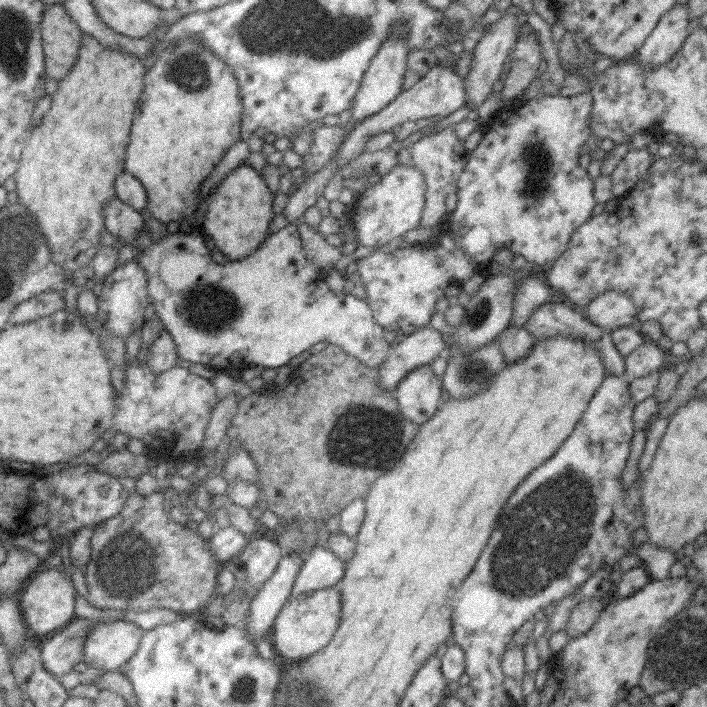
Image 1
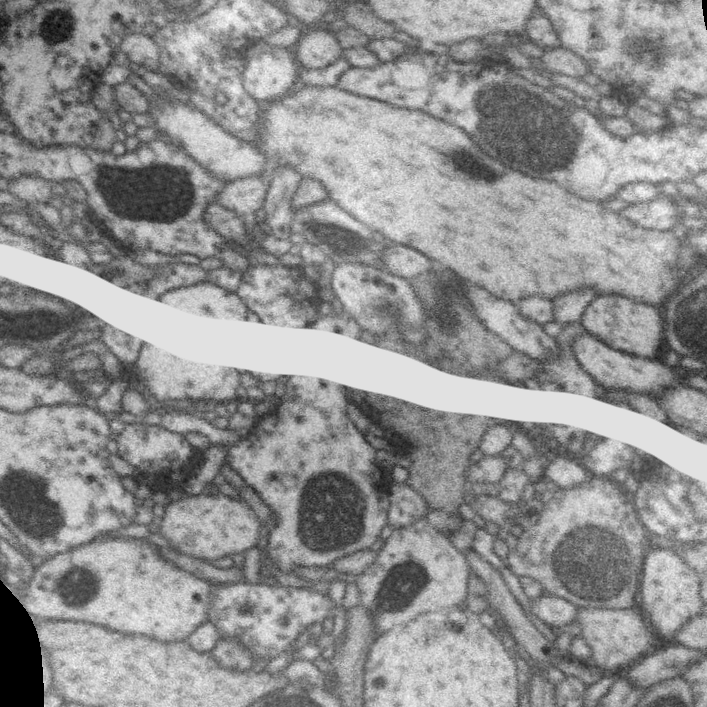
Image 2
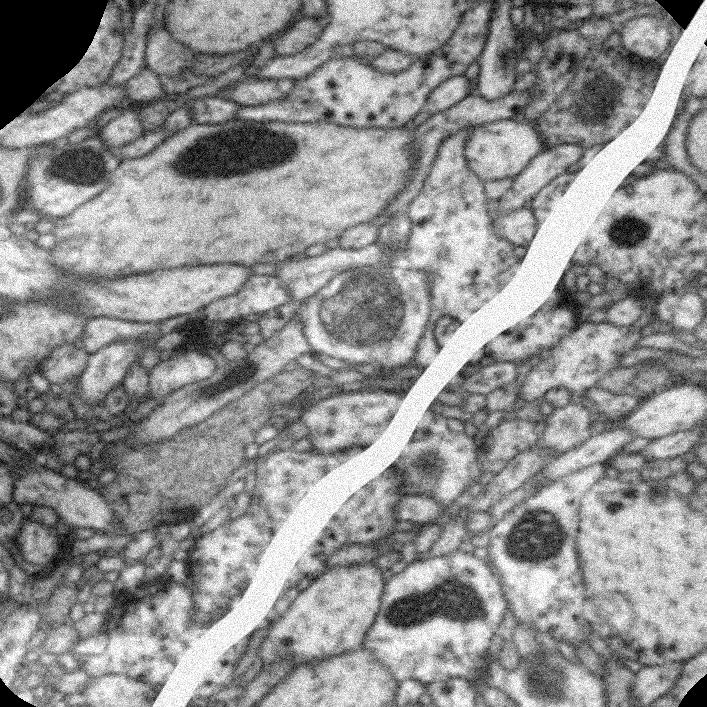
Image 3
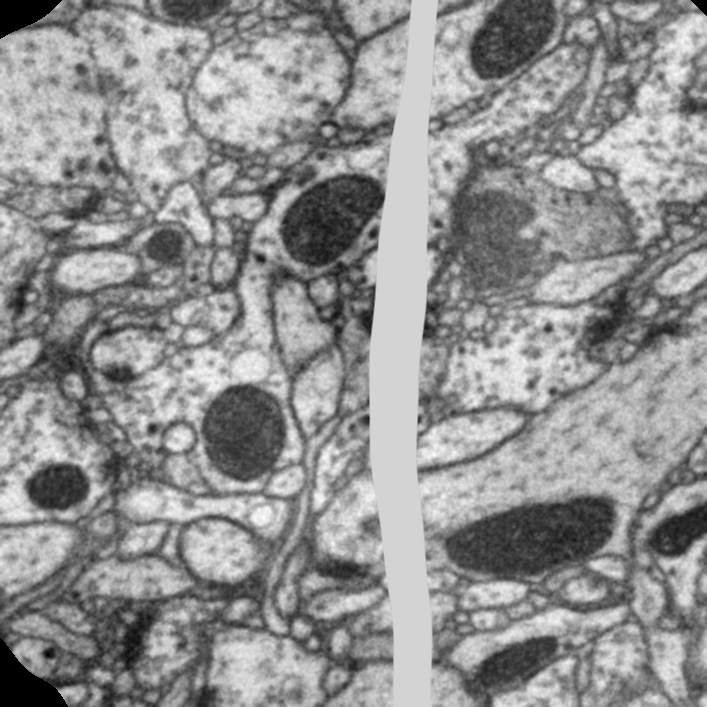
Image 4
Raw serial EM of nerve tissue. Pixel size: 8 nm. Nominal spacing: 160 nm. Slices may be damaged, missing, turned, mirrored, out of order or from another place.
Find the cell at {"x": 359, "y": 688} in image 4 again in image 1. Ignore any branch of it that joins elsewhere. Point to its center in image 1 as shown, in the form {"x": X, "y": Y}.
{"x": 691, "y": 480}

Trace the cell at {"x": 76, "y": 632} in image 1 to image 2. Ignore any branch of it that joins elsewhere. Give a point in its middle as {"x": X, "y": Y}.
{"x": 702, "y": 632}

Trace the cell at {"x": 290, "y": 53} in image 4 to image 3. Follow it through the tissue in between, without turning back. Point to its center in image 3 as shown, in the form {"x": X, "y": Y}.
{"x": 437, "y": 616}

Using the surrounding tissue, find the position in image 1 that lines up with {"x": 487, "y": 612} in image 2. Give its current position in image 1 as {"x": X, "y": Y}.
{"x": 90, "y": 450}

